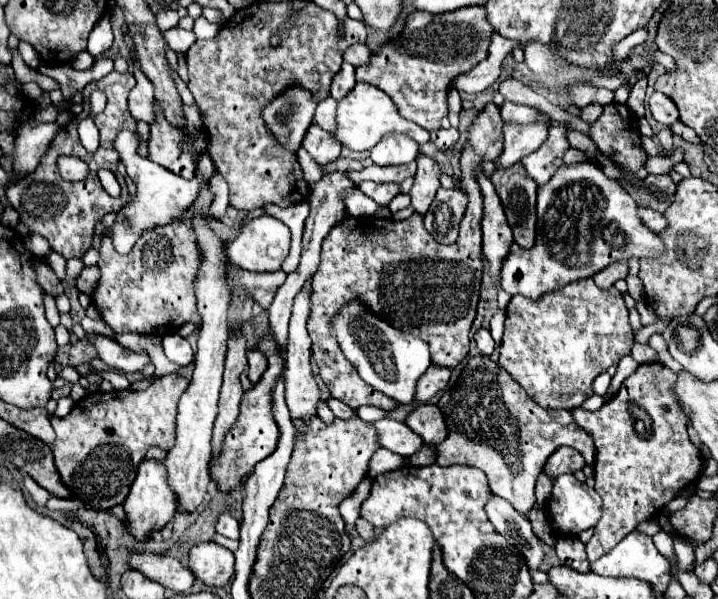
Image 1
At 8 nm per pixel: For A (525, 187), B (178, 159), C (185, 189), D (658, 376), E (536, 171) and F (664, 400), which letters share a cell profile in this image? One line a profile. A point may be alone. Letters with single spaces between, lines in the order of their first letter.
A
B
C
D F
E

